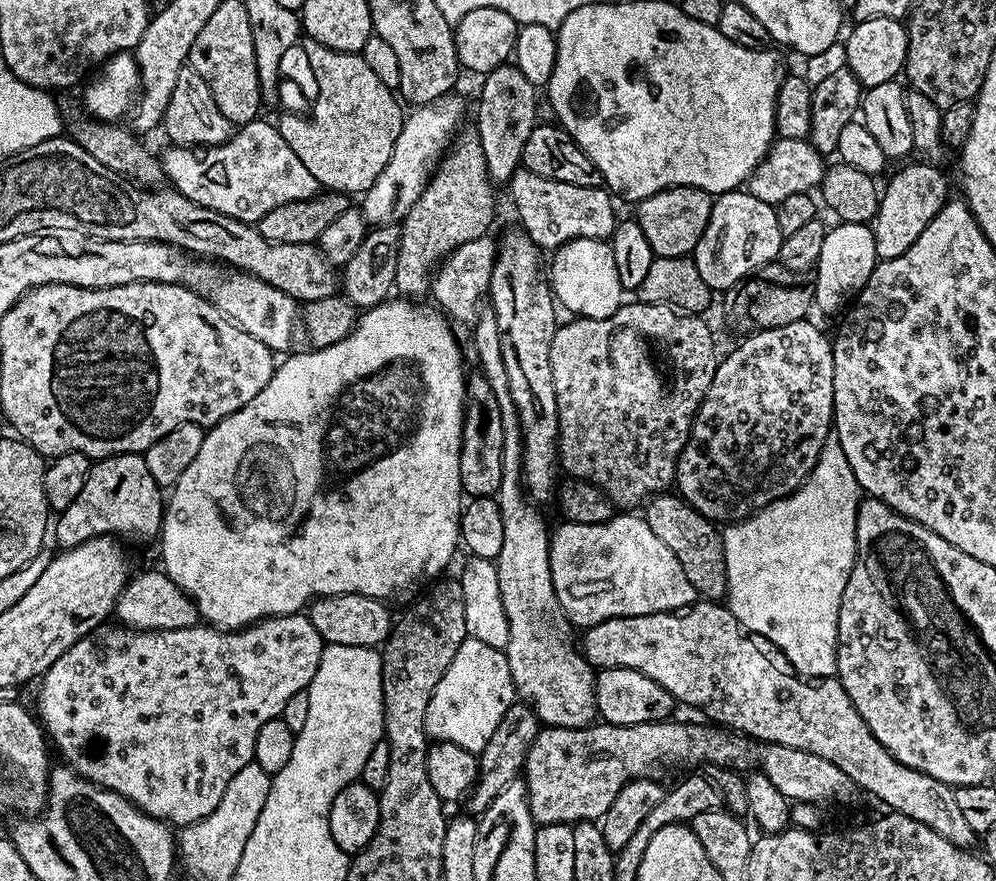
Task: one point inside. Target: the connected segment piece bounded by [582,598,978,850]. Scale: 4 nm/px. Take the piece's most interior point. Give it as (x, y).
(701, 655)

